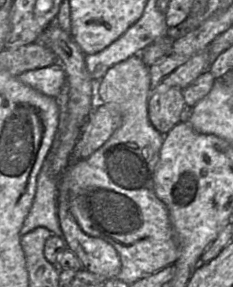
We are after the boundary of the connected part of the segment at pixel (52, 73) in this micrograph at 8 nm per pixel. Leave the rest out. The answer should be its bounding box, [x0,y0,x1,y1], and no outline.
[18,63,67,98]

